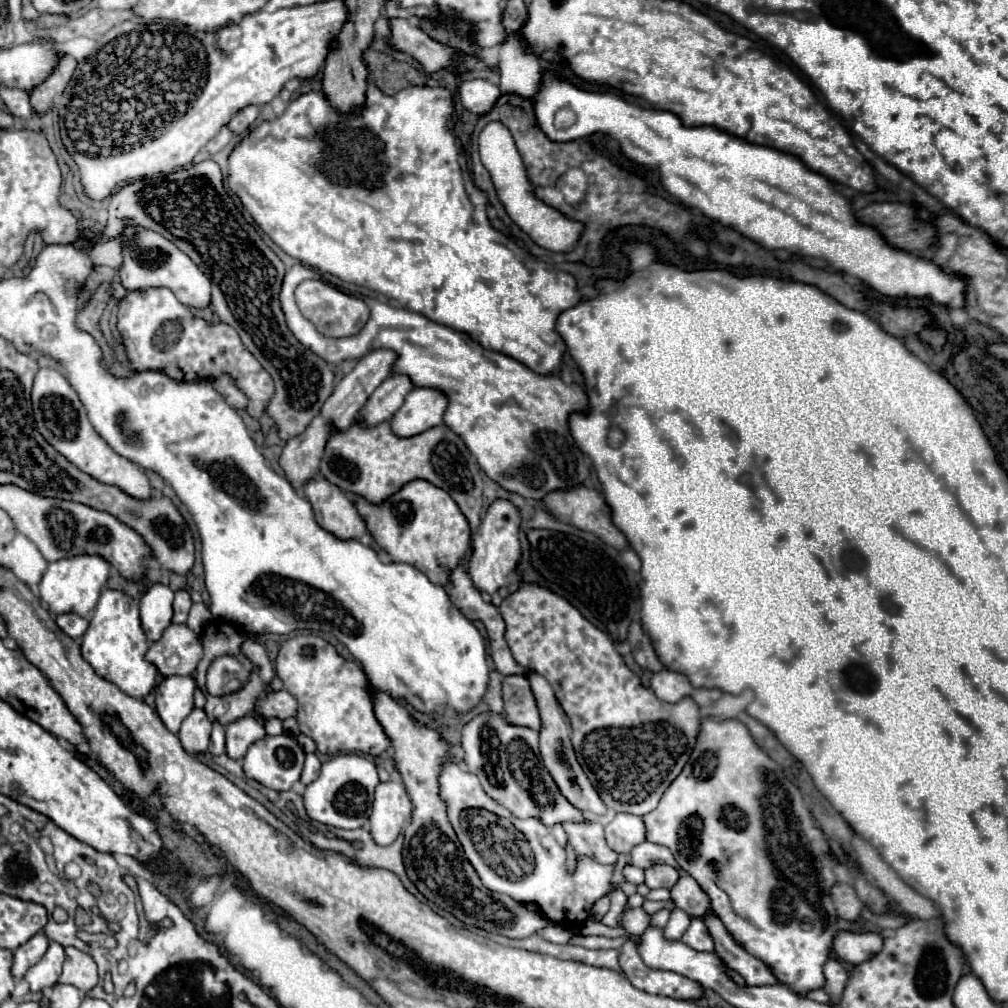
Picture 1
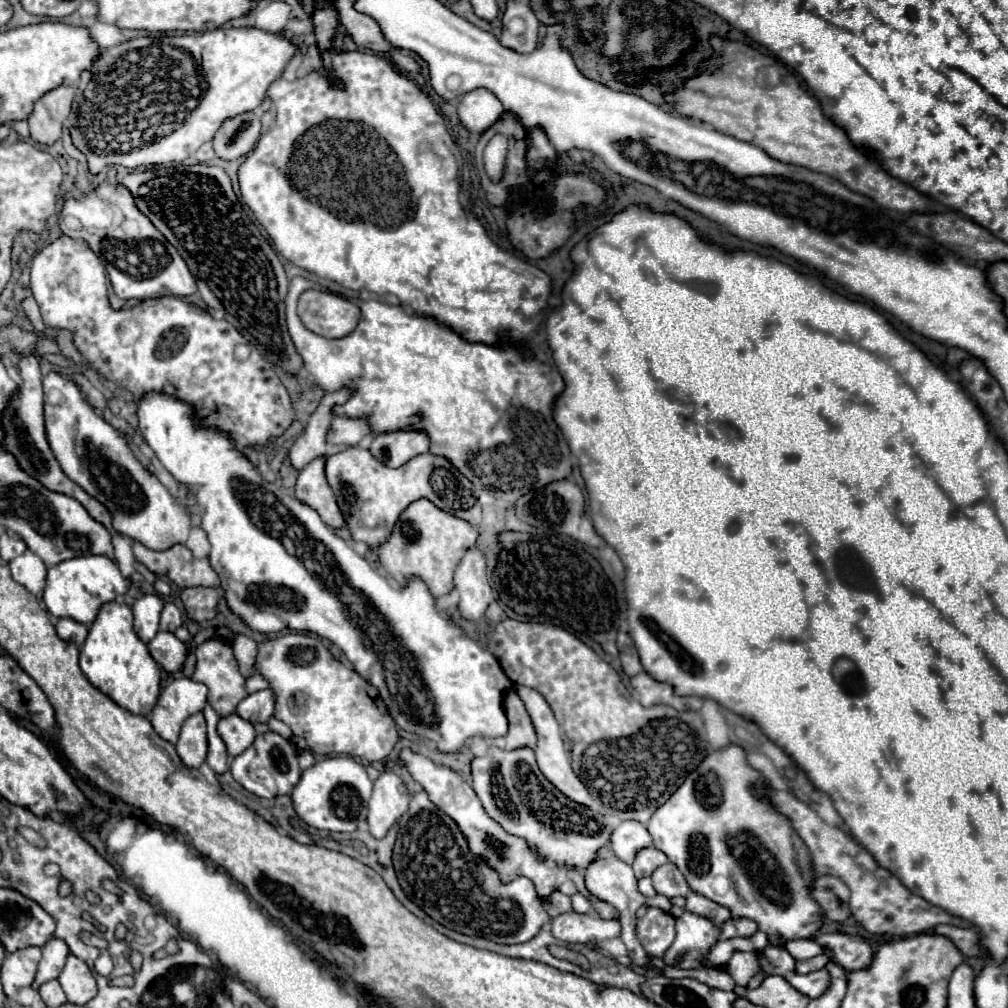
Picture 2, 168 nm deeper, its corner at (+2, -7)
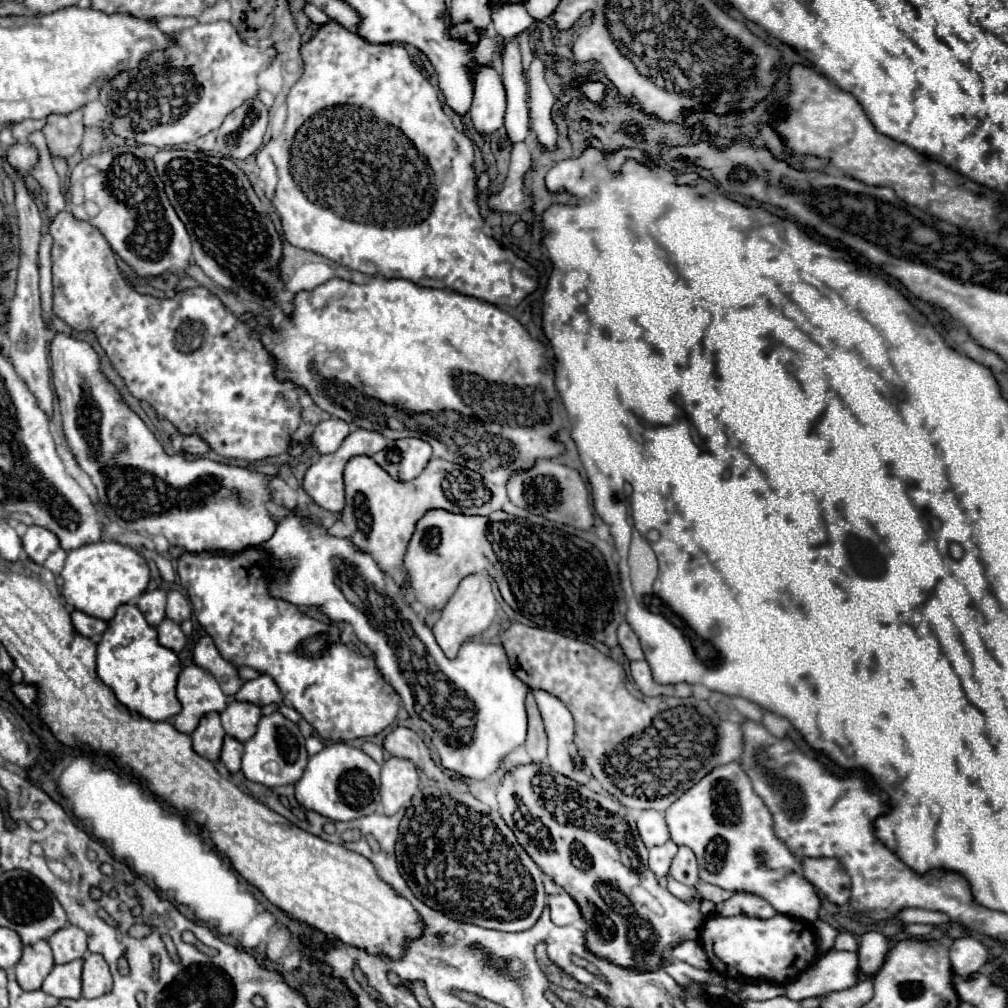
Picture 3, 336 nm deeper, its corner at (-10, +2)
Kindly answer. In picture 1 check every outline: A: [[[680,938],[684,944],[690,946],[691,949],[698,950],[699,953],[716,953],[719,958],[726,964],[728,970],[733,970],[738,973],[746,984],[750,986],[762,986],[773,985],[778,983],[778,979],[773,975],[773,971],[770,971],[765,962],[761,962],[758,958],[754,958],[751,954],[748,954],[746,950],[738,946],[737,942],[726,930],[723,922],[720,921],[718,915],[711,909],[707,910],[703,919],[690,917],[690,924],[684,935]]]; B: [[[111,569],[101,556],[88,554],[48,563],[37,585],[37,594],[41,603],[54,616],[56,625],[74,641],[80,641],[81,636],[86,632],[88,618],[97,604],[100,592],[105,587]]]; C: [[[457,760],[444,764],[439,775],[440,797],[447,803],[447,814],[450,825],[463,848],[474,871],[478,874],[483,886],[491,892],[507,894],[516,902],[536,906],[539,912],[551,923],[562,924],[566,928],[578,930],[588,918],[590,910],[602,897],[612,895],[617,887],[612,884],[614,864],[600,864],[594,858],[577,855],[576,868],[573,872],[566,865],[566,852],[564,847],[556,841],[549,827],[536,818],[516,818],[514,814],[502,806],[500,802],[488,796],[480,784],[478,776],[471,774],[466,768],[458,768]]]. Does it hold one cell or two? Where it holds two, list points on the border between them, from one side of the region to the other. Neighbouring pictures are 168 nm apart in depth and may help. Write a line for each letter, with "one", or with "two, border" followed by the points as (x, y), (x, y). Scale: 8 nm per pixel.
A: two, border (703, 919), (705, 928), (712, 938), (714, 952)
B: two, border (54, 616), (59, 613), (73, 612), (87, 618)
C: one

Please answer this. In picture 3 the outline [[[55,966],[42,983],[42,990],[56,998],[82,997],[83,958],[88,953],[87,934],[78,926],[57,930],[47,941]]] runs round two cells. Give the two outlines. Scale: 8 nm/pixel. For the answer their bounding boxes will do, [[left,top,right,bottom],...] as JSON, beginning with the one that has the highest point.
[[47,925,88,965],[42,959,83,998]]

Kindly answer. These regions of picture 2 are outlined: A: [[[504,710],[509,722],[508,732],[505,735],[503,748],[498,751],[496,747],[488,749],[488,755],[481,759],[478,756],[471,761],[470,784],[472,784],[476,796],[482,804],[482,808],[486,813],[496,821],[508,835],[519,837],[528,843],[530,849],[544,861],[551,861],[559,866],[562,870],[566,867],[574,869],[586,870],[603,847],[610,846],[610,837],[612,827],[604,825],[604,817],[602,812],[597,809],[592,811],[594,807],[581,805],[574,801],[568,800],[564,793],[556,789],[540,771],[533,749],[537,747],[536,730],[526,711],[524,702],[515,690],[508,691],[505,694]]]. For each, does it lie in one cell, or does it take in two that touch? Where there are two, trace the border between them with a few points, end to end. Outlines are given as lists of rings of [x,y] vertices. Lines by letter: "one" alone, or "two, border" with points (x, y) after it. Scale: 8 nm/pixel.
A: two, border (502, 748), (514, 749), (526, 746), (532, 749)

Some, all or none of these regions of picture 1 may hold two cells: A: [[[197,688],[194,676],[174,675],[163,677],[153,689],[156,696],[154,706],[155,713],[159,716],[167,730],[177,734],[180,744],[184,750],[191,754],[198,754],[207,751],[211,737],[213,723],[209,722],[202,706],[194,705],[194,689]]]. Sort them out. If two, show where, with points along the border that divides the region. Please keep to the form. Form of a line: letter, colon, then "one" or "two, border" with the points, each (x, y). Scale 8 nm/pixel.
A: two, border (195, 707), (181, 721), (177, 735)

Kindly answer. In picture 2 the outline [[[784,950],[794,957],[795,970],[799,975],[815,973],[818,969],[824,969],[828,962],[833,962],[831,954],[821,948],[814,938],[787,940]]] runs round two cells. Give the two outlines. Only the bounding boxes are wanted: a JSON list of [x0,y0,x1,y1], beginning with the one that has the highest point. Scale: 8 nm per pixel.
[[784,938,826,961],[795,951,833,975]]

